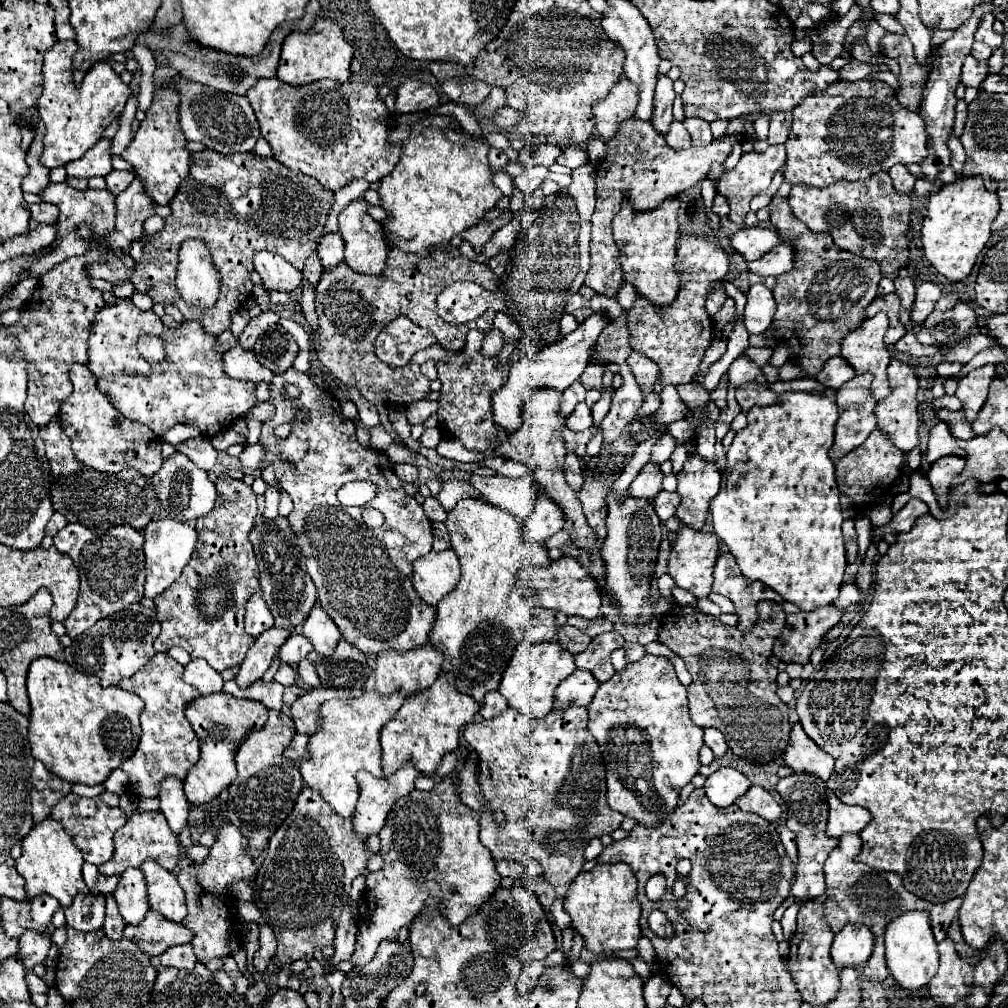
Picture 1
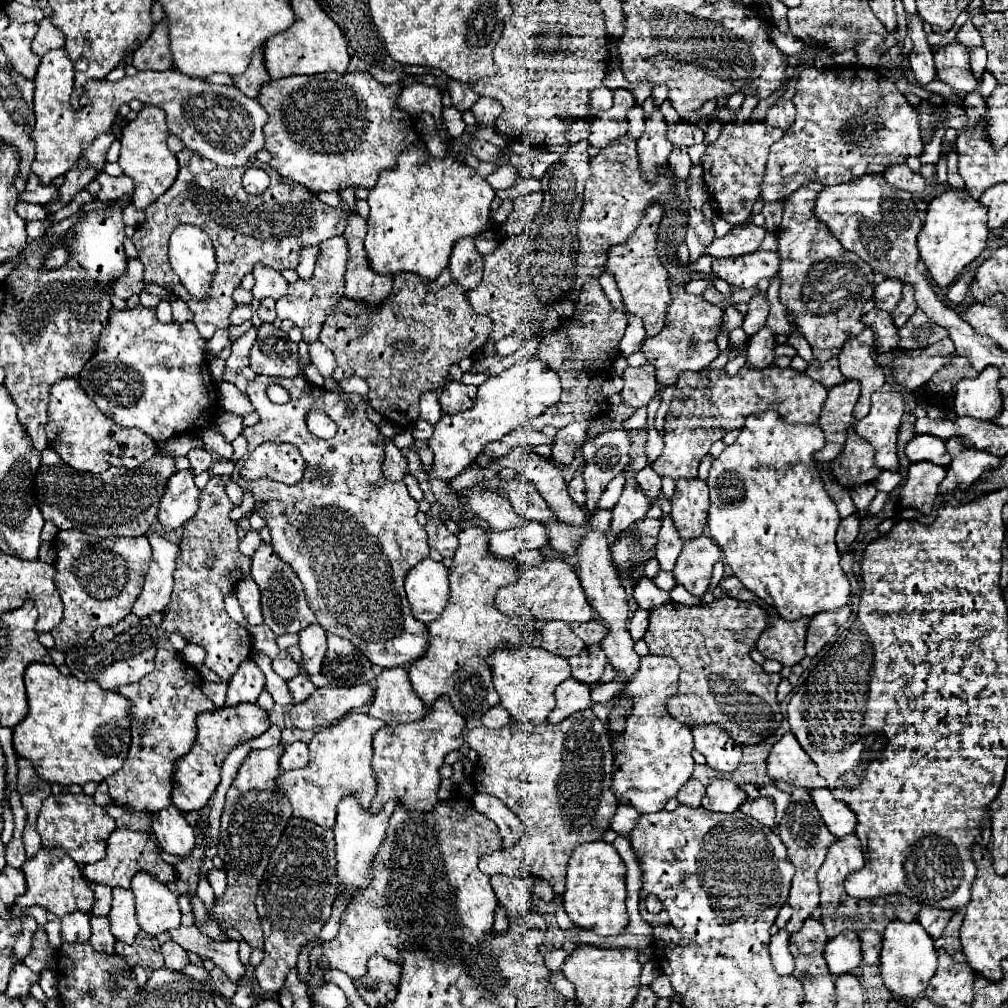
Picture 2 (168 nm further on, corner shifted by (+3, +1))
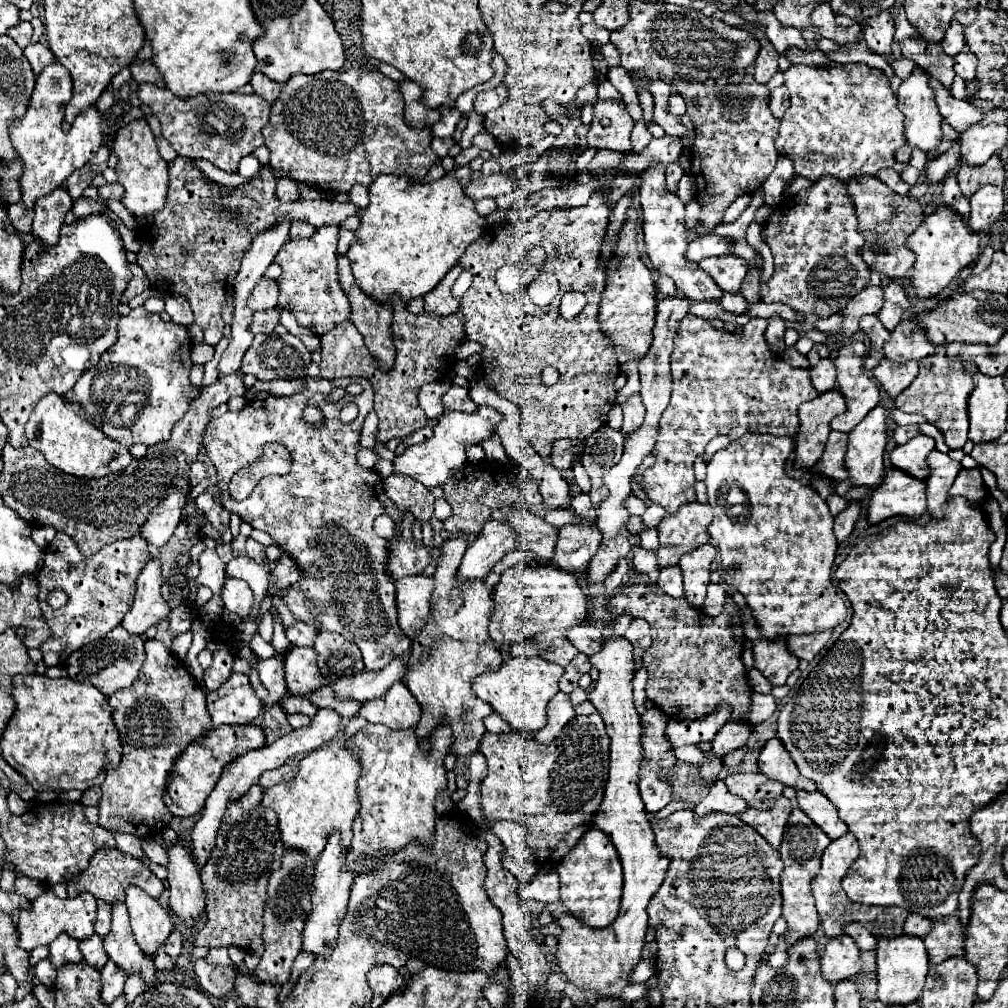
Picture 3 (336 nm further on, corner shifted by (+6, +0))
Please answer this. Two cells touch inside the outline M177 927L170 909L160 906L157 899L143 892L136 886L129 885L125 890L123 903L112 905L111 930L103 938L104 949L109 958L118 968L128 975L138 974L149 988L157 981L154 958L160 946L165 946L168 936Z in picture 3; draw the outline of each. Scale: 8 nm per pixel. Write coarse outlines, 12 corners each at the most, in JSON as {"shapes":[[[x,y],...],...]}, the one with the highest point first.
{"shapes":[[[131,885],[125,890],[135,942],[154,960],[177,927],[170,909]],[[126,904],[112,905],[103,938],[109,960],[146,988],[157,981],[153,960],[134,940]]]}

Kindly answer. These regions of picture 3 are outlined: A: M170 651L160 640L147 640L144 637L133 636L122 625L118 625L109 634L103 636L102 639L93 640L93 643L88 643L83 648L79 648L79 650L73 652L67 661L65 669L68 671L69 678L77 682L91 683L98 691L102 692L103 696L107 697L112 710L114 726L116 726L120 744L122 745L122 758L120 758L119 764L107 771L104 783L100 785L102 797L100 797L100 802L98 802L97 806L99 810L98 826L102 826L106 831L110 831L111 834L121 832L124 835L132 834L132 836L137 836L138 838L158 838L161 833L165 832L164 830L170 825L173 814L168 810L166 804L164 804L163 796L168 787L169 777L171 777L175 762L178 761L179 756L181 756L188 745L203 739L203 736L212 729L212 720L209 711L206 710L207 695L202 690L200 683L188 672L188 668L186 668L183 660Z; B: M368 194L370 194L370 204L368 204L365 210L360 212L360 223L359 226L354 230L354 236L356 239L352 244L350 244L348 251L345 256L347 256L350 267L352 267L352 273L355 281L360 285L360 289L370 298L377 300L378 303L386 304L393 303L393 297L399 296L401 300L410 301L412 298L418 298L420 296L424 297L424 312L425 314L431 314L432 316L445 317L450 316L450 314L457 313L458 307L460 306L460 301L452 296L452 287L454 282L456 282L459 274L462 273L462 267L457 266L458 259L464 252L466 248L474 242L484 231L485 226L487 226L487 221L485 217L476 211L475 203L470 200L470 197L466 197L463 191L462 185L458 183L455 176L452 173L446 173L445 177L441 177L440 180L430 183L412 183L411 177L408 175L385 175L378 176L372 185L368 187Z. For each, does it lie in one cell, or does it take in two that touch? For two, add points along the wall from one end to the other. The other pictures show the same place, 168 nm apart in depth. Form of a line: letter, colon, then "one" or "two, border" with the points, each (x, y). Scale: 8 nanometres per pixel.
A: two, border (145, 639), (143, 643), (143, 662), (136, 677), (128, 687), (117, 689), (107, 697)
B: two, border (456, 265), (440, 281), (422, 296)

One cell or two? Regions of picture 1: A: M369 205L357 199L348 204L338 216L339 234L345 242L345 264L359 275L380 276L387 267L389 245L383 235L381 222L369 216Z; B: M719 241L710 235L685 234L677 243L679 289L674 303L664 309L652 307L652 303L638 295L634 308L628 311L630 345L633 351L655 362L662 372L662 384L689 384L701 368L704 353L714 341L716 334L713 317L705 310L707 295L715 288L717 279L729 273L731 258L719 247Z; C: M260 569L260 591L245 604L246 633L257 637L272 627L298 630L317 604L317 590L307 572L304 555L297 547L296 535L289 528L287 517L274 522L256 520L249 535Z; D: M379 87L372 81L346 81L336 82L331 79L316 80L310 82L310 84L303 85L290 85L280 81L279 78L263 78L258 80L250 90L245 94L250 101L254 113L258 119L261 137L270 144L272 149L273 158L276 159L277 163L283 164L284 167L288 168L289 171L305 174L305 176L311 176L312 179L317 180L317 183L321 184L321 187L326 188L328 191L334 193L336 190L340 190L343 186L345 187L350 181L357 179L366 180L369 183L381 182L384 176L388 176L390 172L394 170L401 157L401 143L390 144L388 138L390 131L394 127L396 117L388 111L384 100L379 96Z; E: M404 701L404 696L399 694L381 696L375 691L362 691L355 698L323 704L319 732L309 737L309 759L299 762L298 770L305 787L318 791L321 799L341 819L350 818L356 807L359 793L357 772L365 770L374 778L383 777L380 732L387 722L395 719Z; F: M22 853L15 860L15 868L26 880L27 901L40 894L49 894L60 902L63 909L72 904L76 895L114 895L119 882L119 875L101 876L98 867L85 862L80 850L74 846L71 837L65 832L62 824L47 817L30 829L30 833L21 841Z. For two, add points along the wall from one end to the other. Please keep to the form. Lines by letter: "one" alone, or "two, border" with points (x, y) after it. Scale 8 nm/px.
A: one
B: one
C: two, border (261, 590), (264, 603), (271, 614), (274, 626)
D: one
E: one
F: two, border (84, 861), (81, 865), (82, 879), (90, 892)

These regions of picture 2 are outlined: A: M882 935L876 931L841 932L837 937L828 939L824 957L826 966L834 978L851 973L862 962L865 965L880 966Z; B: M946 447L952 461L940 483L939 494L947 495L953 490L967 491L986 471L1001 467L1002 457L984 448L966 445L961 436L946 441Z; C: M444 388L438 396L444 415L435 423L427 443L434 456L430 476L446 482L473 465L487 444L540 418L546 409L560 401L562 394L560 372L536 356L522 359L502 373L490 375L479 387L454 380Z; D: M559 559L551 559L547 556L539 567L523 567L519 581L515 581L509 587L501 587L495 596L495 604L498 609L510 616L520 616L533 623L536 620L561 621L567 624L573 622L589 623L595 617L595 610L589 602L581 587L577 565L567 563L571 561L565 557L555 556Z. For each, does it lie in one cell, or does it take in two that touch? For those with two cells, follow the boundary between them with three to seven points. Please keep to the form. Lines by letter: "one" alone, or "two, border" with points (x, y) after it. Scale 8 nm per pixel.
A: two, border (858, 934), (860, 948), (862, 961)
B: one
C: two, border (478, 387), (475, 399), (470, 407), (455, 413), (444, 414)
D: one

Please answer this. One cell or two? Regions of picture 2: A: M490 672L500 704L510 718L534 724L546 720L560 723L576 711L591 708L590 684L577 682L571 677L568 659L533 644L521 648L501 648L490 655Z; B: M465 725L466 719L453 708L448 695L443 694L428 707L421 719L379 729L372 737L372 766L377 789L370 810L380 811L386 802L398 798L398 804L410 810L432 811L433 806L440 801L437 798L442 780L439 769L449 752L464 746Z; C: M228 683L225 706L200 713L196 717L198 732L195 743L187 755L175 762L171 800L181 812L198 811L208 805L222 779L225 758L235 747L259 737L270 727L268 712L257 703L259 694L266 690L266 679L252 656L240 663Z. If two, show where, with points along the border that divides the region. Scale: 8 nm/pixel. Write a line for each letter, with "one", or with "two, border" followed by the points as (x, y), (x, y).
A: two, border (570, 676), (565, 678), (554, 689), (555, 705), (548, 712), (548, 719)
B: one
C: two, border (256, 702), (246, 701), (225, 706)

